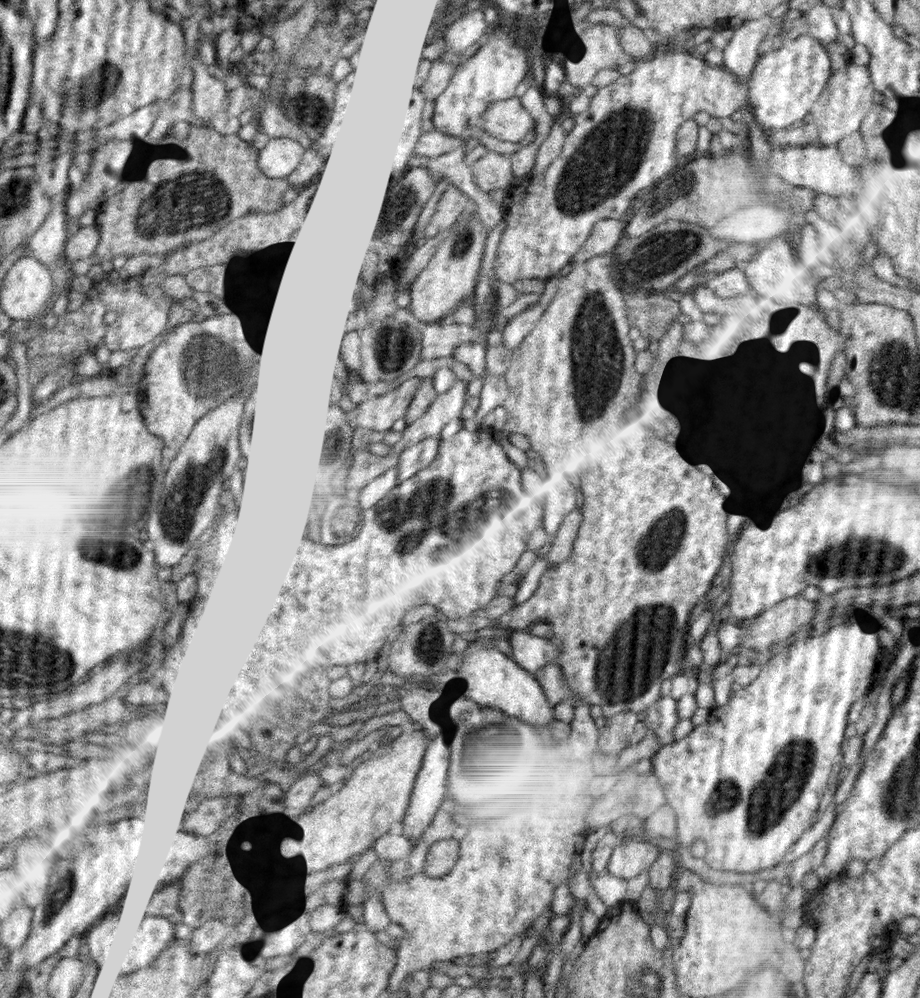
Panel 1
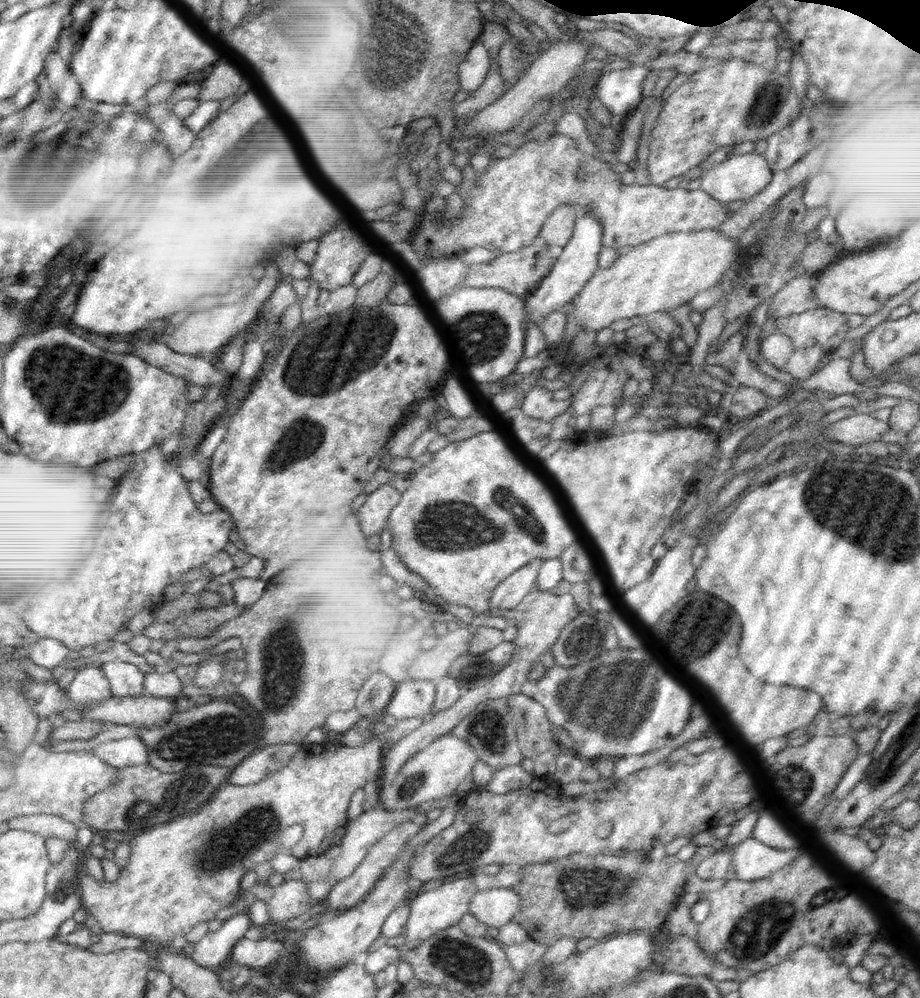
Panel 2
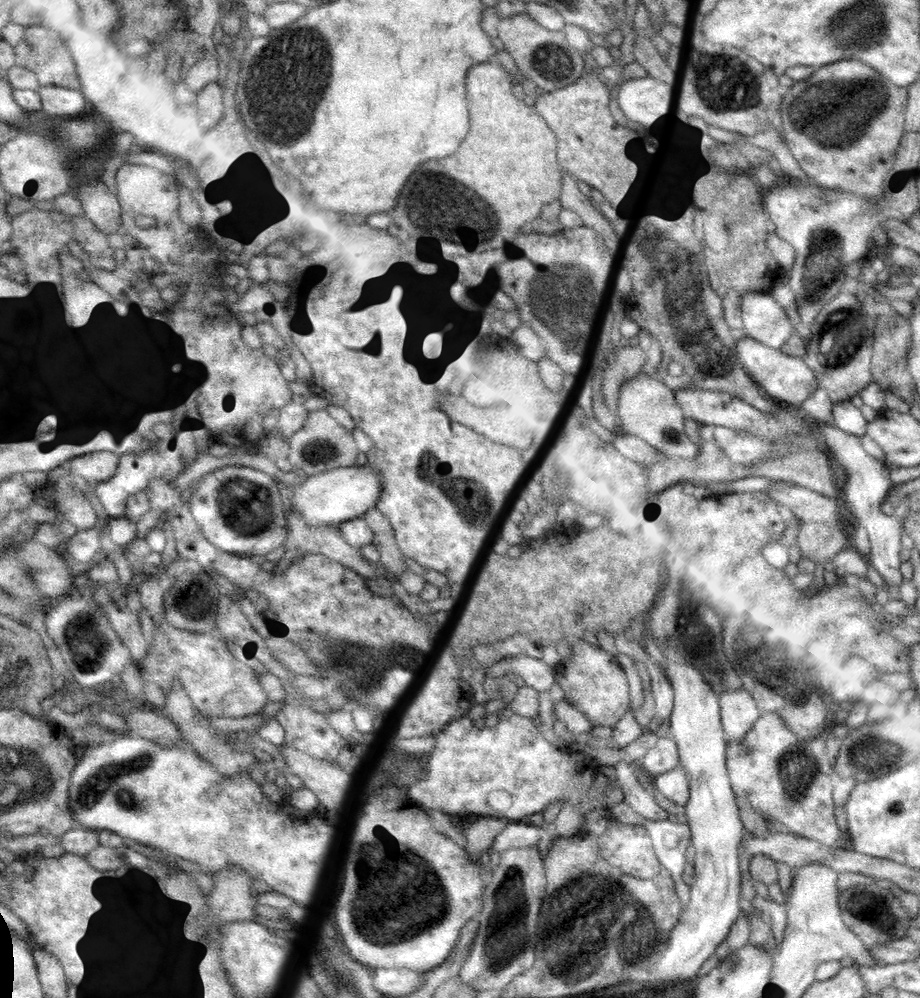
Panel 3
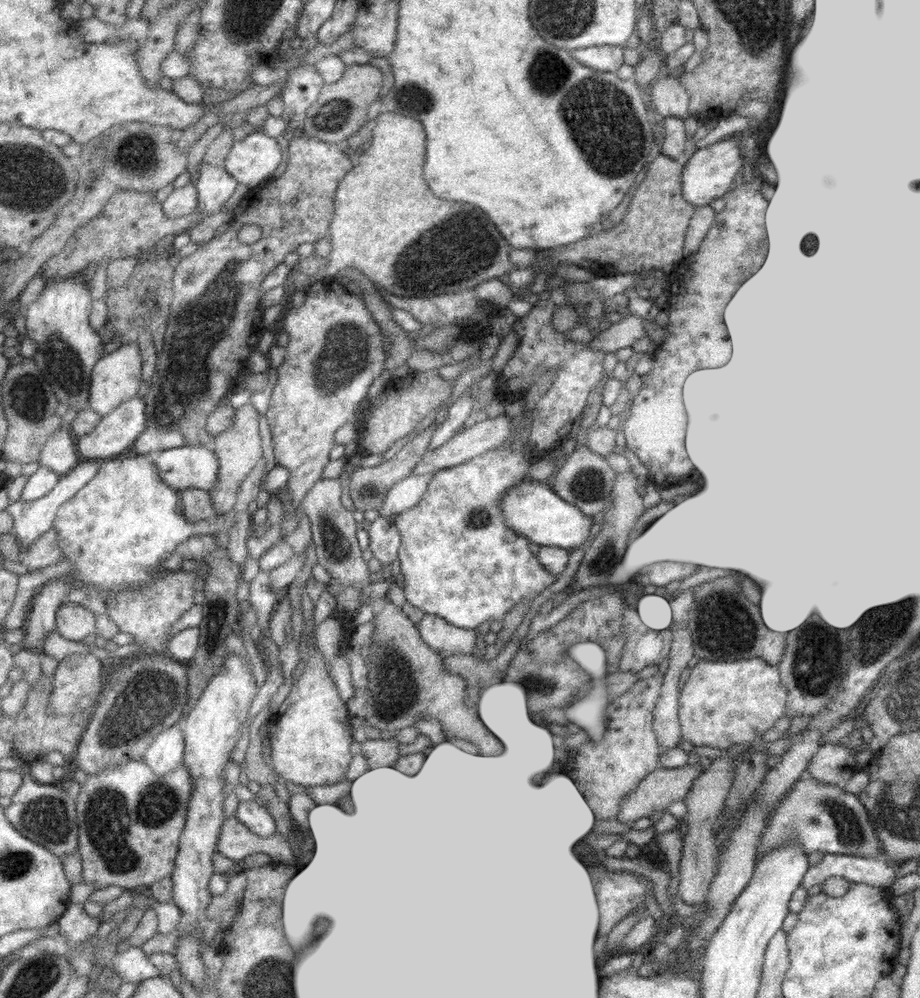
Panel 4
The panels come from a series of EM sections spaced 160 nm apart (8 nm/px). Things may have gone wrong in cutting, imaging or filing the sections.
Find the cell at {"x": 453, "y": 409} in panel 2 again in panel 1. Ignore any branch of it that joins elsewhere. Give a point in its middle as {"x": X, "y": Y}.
{"x": 530, "y": 652}

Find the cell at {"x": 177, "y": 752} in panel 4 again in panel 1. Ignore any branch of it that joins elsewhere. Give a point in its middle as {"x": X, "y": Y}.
{"x": 761, "y": 222}

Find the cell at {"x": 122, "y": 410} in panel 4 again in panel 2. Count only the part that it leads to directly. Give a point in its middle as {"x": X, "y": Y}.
{"x": 430, "y": 912}

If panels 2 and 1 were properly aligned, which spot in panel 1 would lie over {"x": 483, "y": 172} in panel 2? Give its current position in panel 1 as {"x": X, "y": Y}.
{"x": 529, "y": 898}

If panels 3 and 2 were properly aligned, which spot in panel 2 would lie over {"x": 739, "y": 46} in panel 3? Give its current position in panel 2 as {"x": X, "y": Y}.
{"x": 782, "y": 952}

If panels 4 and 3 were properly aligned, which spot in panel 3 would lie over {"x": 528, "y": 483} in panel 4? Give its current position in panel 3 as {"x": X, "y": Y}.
{"x": 384, "y": 447}

